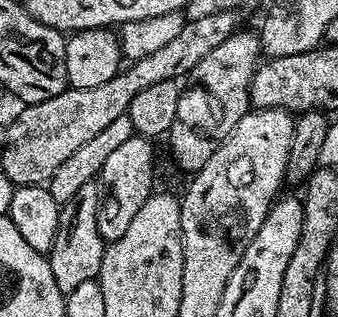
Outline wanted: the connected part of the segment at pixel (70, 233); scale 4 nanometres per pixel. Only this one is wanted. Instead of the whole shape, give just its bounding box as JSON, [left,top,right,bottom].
[47,182,107,293]

